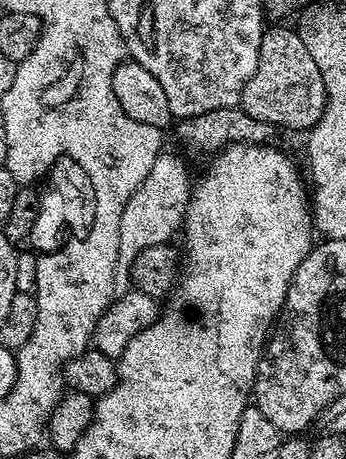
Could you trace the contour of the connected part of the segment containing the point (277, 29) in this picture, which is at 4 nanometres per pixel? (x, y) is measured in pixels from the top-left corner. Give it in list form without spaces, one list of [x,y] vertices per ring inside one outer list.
[[[273,24],[273,27],[266,29],[261,35],[259,44],[259,60],[251,80],[241,89],[240,109],[247,112],[255,120],[267,123],[268,126],[285,130],[302,130],[308,132],[313,125],[323,116],[323,108],[327,100],[327,92],[323,88],[323,76],[315,64],[311,52],[307,52],[307,44],[303,44],[300,33],[296,29],[285,26],[289,24]]]

